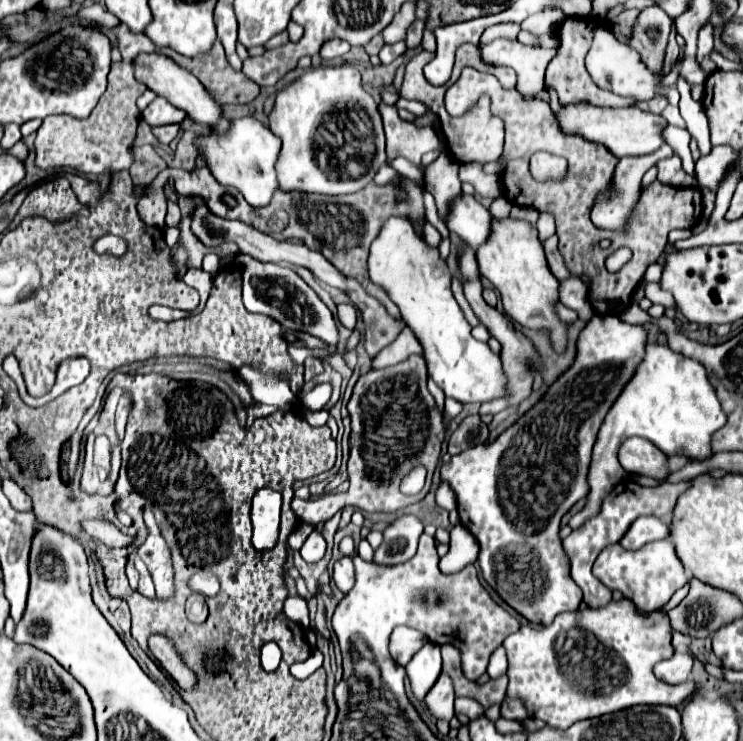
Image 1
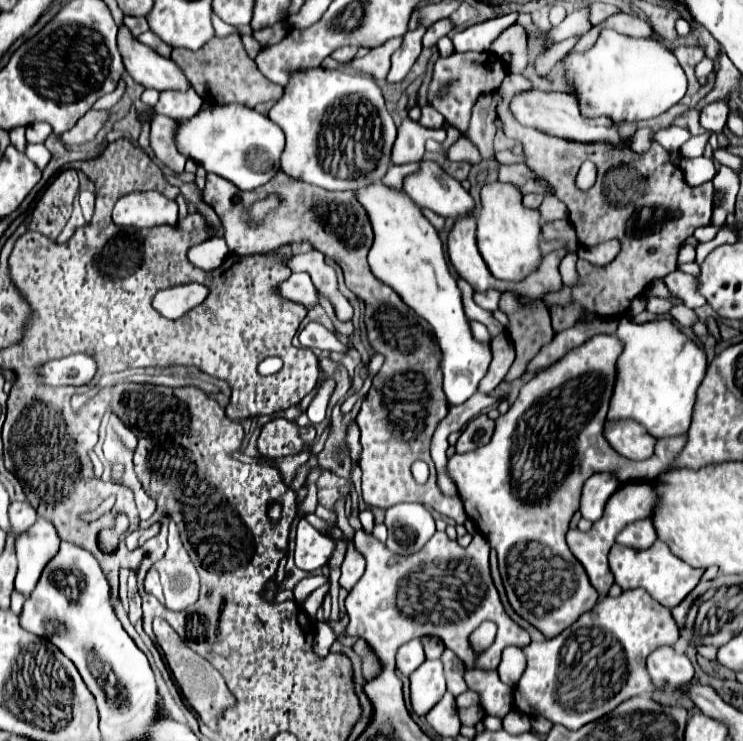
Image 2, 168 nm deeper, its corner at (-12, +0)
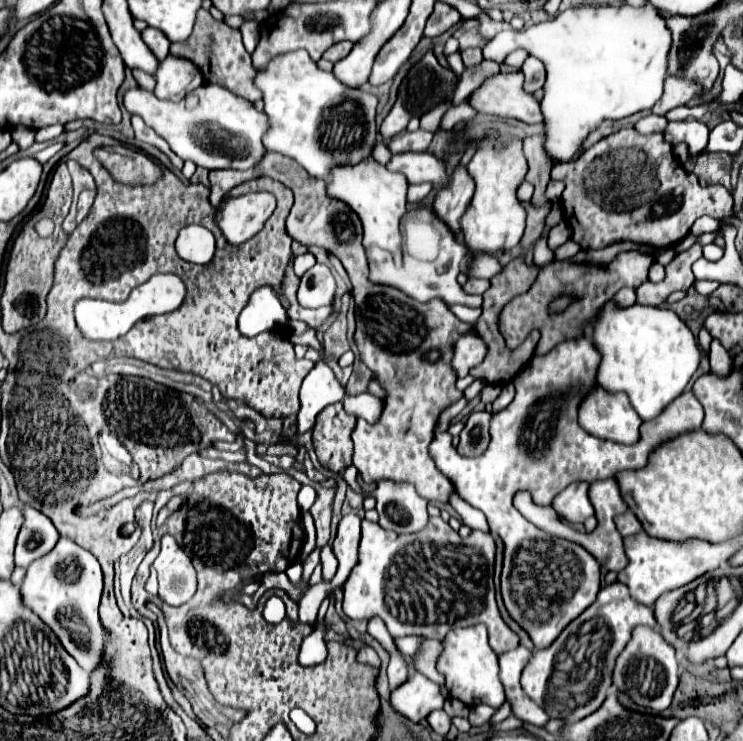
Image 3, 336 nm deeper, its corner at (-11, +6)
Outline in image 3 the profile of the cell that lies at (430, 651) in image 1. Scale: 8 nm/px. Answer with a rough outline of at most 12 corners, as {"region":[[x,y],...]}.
{"region":[[417,671],[391,693],[411,723],[443,709],[439,685]]}

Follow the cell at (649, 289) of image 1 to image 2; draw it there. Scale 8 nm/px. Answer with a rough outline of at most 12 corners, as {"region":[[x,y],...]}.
{"region":[[674,271],[662,281],[670,295],[696,309],[706,299],[692,275]]}

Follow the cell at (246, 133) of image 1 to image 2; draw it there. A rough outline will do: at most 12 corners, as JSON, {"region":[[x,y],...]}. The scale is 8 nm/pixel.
{"region":[[244,105],[180,121],[176,147],[242,191],[280,173],[284,131]]}

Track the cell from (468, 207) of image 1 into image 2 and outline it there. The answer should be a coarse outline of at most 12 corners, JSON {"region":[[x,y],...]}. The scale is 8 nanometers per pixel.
{"region":[[440,165],[404,179],[418,207],[440,217],[478,215],[472,195]]}

